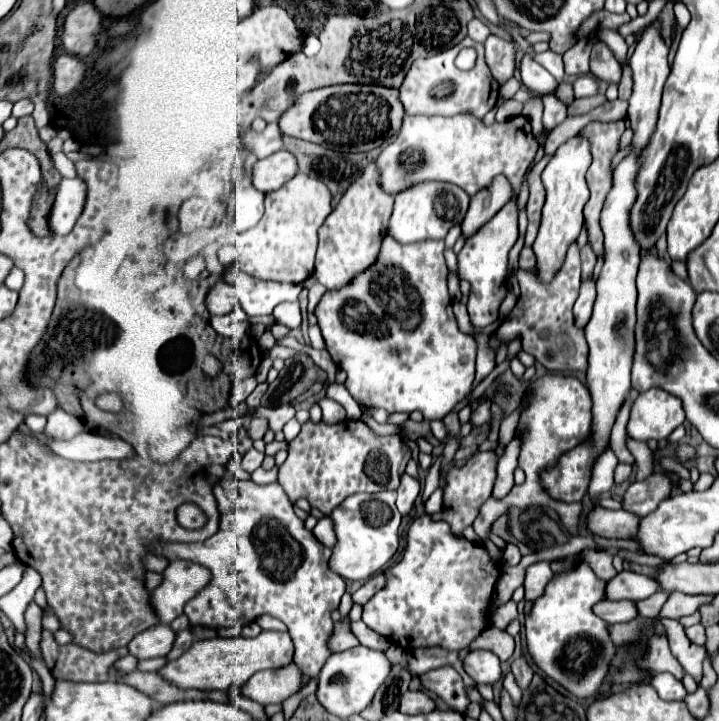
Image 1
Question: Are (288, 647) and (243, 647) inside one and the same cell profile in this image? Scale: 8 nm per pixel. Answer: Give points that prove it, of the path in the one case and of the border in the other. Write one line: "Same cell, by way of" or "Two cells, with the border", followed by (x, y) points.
Same cell, by way of (269, 648)

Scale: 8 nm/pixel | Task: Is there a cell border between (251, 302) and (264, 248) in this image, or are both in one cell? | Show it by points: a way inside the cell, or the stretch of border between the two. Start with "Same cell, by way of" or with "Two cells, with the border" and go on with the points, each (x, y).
Two cells, with the border (238, 270), (242, 270), (242, 272), (245, 272), (246, 274), (251, 274), (256, 278), (260, 278), (260, 280), (287, 282), (293, 285), (303, 285)

